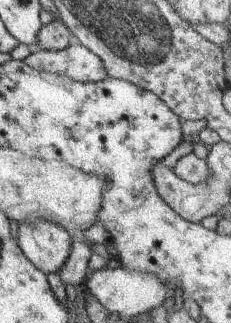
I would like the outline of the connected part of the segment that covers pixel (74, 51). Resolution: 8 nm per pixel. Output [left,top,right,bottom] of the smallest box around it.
[24,43,108,82]

